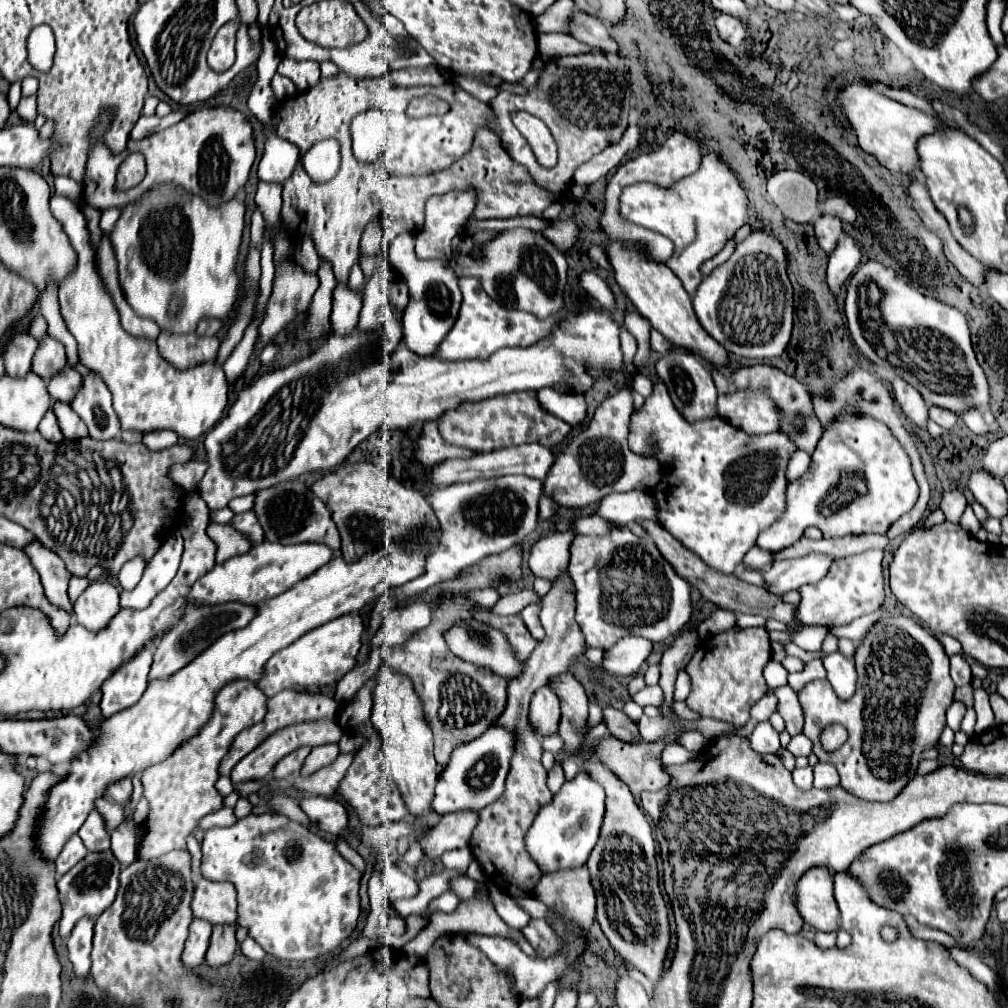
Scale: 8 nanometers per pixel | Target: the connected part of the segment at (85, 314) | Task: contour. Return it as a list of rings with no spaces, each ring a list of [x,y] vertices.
[[[53,194],[49,200],[51,214],[63,226],[77,254],[77,266],[61,280],[59,304],[61,316],[67,330],[79,342],[81,364],[101,374],[103,382],[113,394],[113,408],[121,418],[123,430],[155,432],[155,430],[175,430],[181,438],[197,438],[211,430],[223,416],[227,404],[227,378],[221,366],[215,362],[205,362],[193,370],[173,370],[157,354],[155,342],[141,342],[141,338],[129,338],[121,330],[117,308],[105,290],[101,276],[93,264],[93,248],[89,244],[89,232],[85,226],[83,212],[65,196]]]

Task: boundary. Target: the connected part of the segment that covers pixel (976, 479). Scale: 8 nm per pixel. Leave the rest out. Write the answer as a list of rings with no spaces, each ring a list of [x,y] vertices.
[[[979,468],[971,472],[969,490],[973,492],[975,500],[989,512],[989,516],[1007,516],[1007,490],[999,478],[993,478],[991,474]]]

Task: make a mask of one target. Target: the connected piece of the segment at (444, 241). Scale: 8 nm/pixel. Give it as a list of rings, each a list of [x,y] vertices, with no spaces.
[[[475,190],[451,191],[443,196],[433,196],[425,204],[425,228],[421,234],[417,234],[417,246],[415,252],[419,258],[441,258],[441,260],[451,260],[453,250],[451,250],[451,240],[459,234],[463,224],[467,222],[469,214],[473,212],[476,202]]]

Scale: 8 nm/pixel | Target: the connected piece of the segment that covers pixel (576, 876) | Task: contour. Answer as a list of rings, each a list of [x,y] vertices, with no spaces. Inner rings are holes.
[[[587,866],[569,868],[569,870],[557,870],[551,874],[545,874],[537,884],[537,898],[545,902],[549,908],[561,912],[563,916],[575,920],[583,928],[589,928],[595,920],[595,890],[591,888],[591,876]]]

